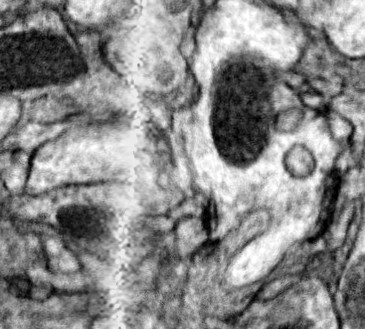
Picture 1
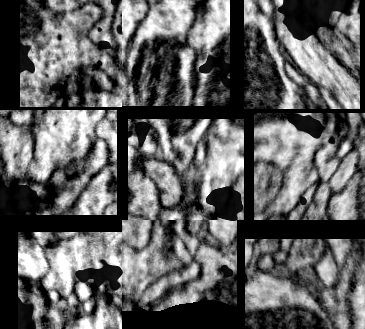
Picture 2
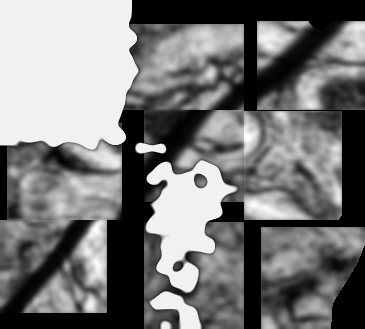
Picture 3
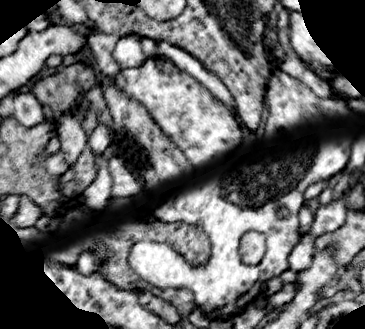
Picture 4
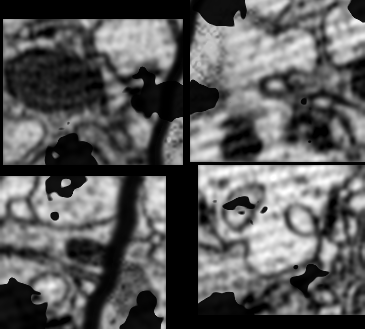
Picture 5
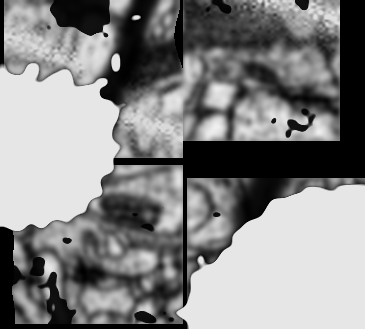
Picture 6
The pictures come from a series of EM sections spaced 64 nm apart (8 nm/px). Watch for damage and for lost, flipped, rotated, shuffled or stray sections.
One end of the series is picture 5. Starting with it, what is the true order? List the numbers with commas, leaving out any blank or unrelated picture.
5, 6, 1, 4, 3, 2

